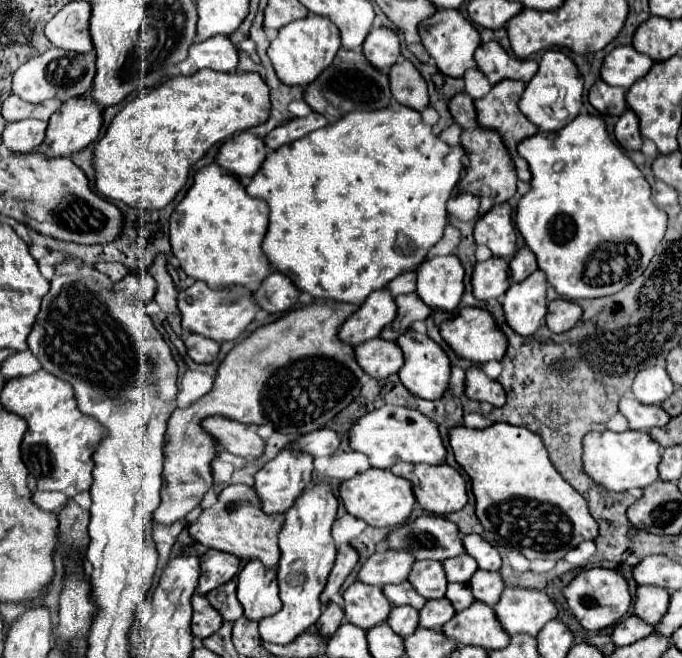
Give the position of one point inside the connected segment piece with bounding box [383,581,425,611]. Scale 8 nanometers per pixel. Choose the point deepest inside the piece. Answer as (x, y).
(404, 594)

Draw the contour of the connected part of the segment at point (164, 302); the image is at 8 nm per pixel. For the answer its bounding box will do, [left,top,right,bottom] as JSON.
[149,257,183,337]

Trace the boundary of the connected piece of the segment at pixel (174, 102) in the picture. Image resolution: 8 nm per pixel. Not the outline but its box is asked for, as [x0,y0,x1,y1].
[95,69,269,209]

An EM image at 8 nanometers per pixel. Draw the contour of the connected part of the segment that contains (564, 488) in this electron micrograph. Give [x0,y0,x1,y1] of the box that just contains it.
[449,423,597,561]

